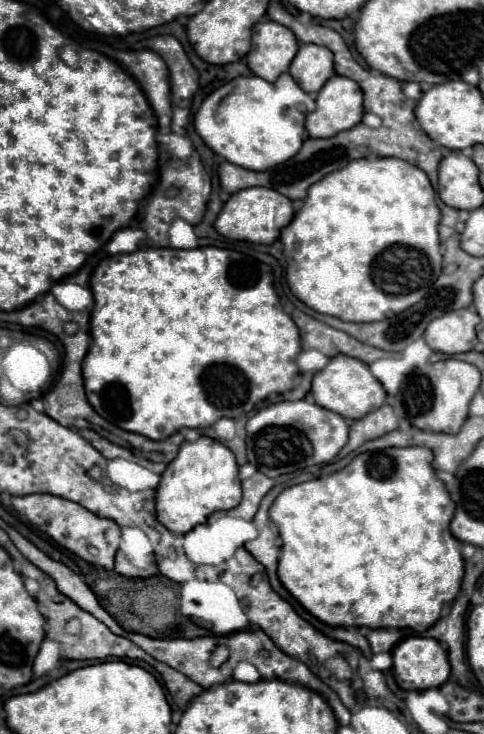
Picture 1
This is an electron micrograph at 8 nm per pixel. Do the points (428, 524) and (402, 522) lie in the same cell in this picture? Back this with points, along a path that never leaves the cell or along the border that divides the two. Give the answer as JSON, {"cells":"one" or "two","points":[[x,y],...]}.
{"cells":"one","points":[[415,520]]}

